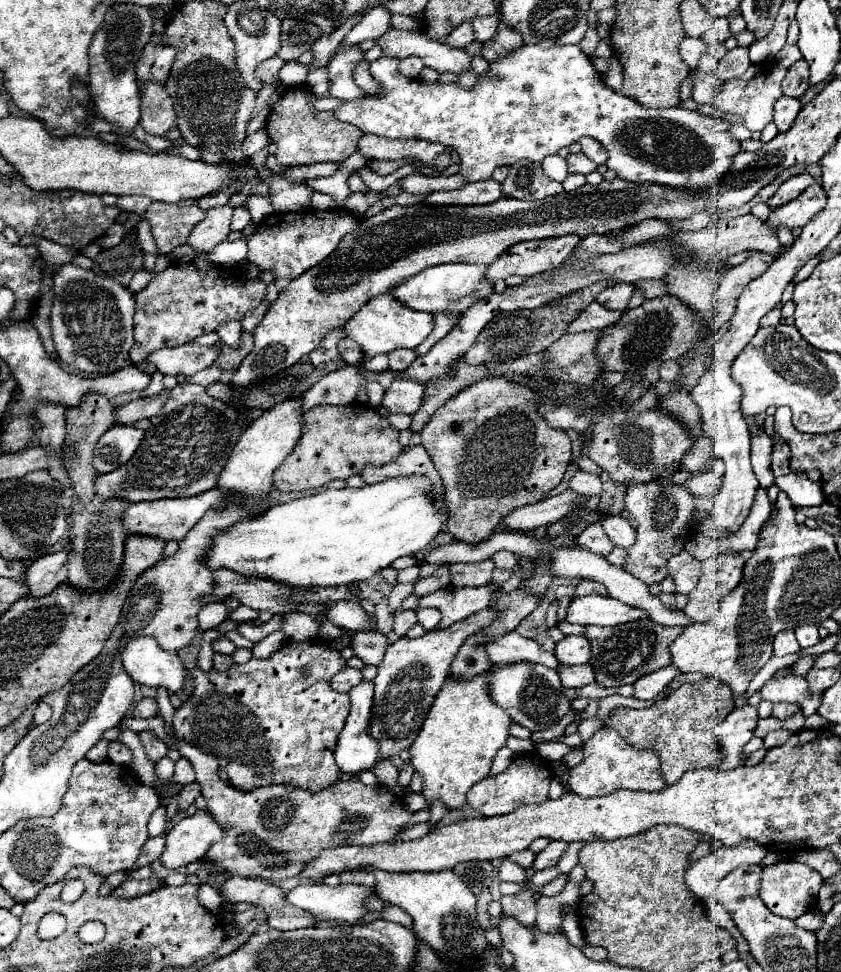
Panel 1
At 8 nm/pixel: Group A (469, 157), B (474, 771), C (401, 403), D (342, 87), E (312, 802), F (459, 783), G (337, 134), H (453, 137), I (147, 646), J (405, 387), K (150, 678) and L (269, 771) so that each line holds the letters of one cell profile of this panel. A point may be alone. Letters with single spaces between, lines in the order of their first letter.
A H
B F
C J
D
E
G
I K
L

